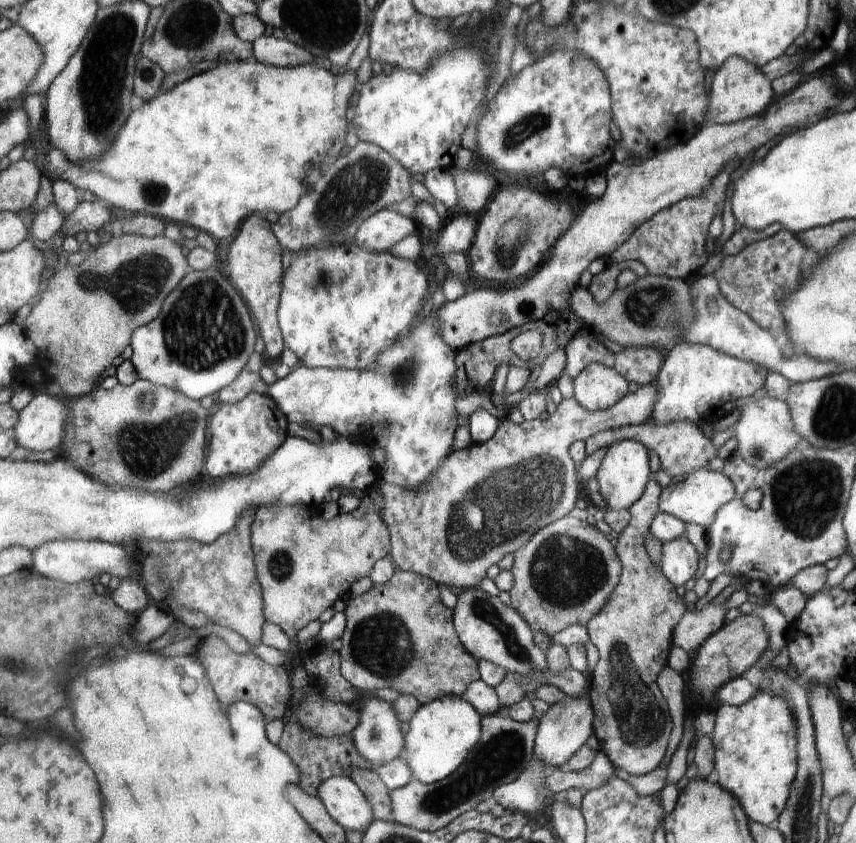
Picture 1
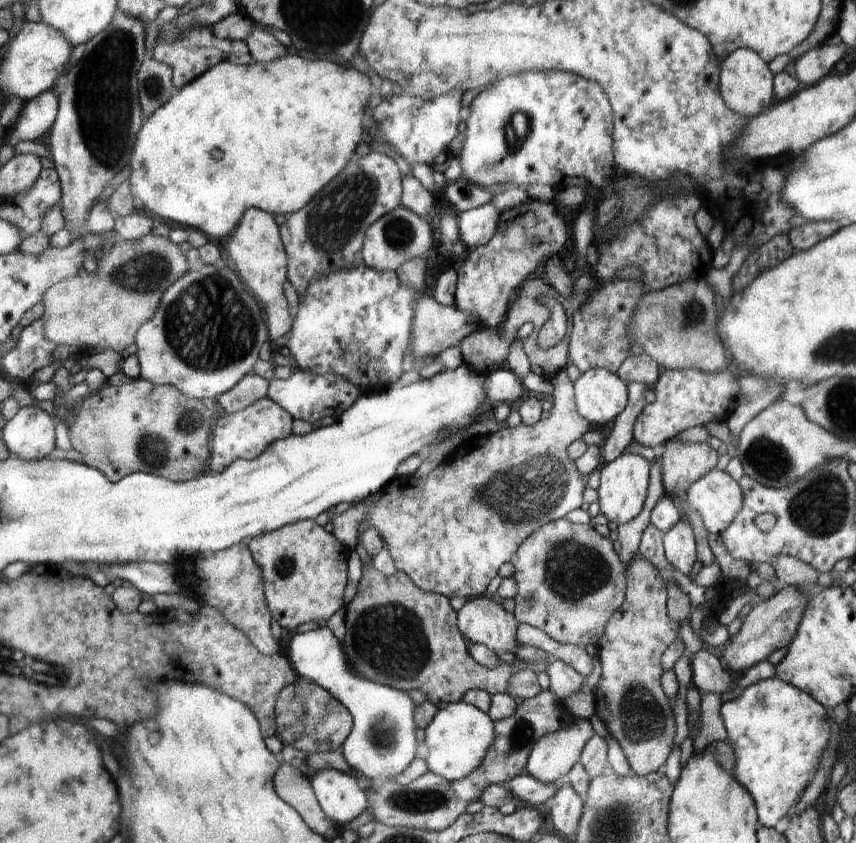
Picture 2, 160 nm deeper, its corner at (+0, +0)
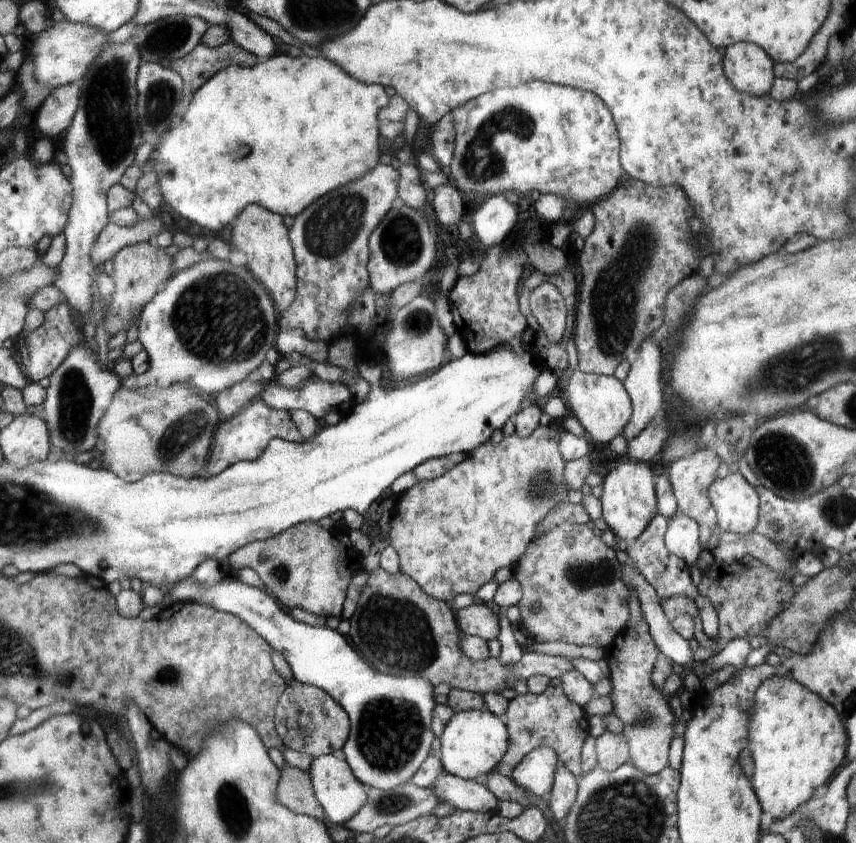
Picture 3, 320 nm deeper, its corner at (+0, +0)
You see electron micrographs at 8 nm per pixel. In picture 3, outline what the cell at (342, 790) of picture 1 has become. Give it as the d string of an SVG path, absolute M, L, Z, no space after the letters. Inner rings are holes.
M342 752L320 755L315 758L308 771L318 802L323 806L325 816L332 825L342 826L365 806L364 786L347 763Z

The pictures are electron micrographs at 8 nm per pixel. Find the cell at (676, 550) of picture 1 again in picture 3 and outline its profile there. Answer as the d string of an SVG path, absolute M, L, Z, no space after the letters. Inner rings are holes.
M676 514L668 521L666 548L689 566L694 565L702 552L700 543L700 525L697 521L683 514Z

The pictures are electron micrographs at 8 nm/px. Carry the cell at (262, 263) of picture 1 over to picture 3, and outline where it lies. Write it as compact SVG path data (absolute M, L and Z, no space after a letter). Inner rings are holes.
M252 203L241 212L232 223L232 249L244 252L248 258L248 267L253 275L265 286L270 296L274 296L274 304L278 312L284 312L296 298L296 264L294 264L294 248L291 240L288 240L288 228L284 226L282 218L278 213L270 212L269 209L262 205Z

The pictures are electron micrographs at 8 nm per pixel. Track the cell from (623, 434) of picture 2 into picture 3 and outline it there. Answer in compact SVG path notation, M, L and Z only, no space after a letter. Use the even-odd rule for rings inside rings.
M652 337L644 340L640 350L636 352L632 359L632 366L629 370L629 376L624 381L625 388L629 391L629 396L633 403L633 416L629 420L629 424L623 431L622 436L628 440L638 436L653 420L660 414L660 409L664 404L664 390L662 389L662 350L659 345L654 342Z

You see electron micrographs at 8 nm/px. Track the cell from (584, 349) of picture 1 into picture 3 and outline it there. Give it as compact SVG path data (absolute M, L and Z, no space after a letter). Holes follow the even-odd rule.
M634 179L630 186L618 187L608 199L595 204L592 211L595 225L579 252L583 280L578 289L574 337L578 368L585 373L615 376L618 366L632 360L644 340L663 324L669 292L699 270L698 234L690 230L688 218L693 216L693 210L689 197L678 185L655 187Z

